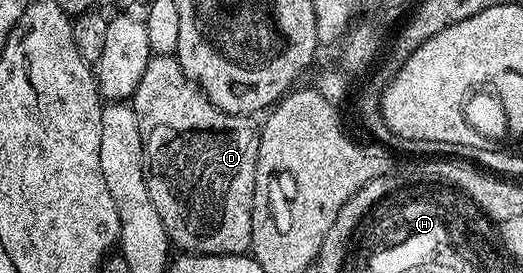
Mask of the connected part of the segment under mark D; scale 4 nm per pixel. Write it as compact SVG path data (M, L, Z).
M168 54L150 57L147 70L143 72L143 76L139 80L139 88L135 88L133 93L131 105L139 120L147 192L151 196L151 204L155 204L155 212L159 212L159 220L163 220L163 228L167 232L170 243L178 251L187 254L245 254L251 247L251 212L253 211L253 193L255 192L258 127L252 126L249 123L252 121L246 115L228 114L215 104L211 104L204 92L183 72L183 68L177 63L176 57Z

